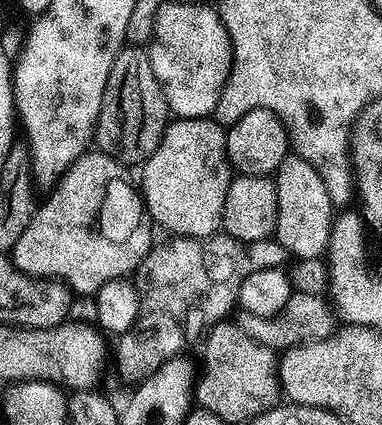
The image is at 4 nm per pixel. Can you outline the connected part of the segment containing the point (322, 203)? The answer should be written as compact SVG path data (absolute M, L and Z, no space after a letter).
M287 153L276 171L278 184L278 229L276 237L280 245L298 260L319 258L330 249L330 234L334 230L336 208L330 202L328 188L320 180L320 172L300 155Z

